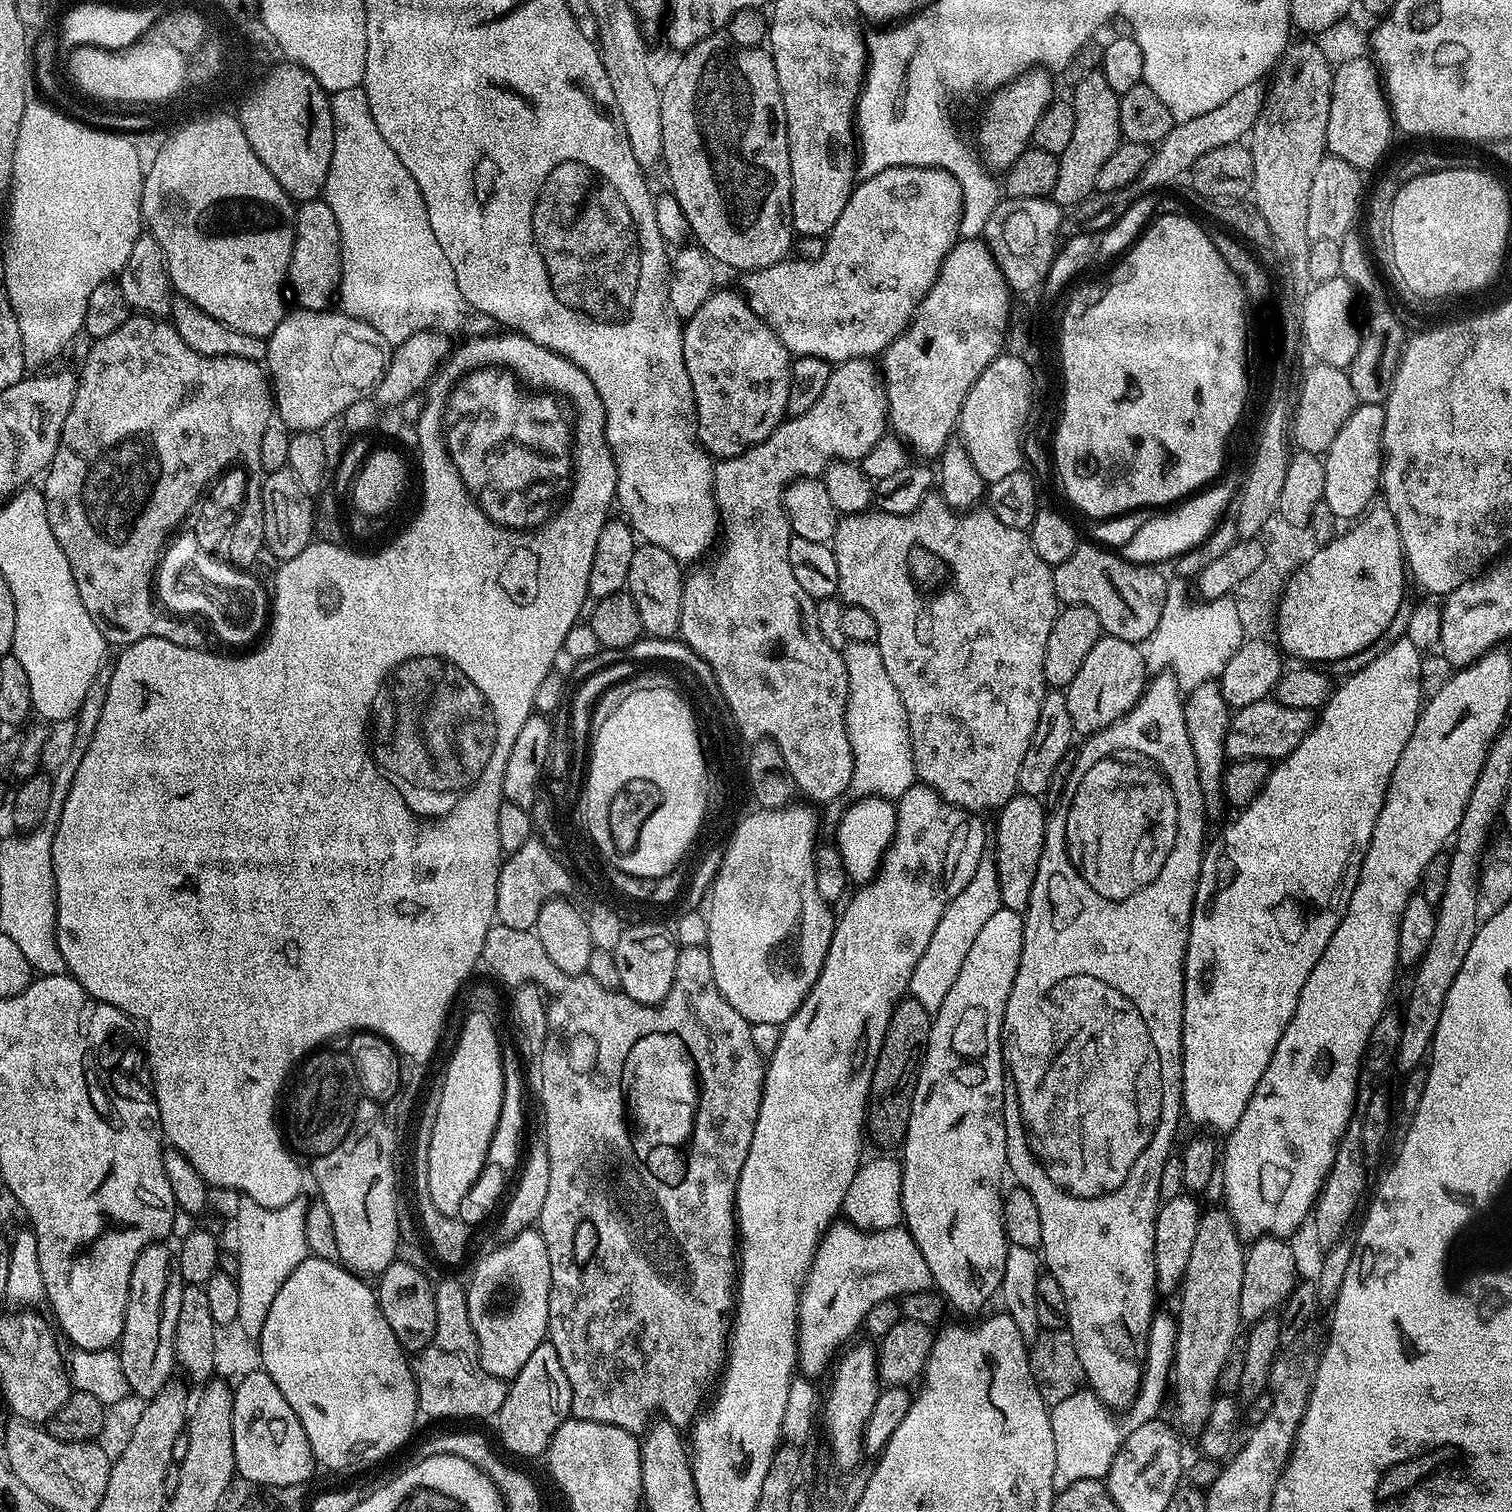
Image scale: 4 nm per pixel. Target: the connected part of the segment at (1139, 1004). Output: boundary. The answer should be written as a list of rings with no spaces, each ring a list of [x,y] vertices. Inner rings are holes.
[[[1165,670],[1153,675],[1147,681],[1144,693],[1140,695],[1140,701],[1122,718],[1118,718],[1110,726],[1106,726],[1100,732],[1091,733],[1088,740],[1081,746],[1080,752],[1075,753],[1073,769],[1070,770],[1068,780],[1061,790],[1059,800],[1051,809],[1044,826],[1044,845],[1042,846],[1042,858],[1038,862],[1038,874],[1034,878],[1034,886],[1030,890],[1030,902],[1028,911],[1023,913],[1024,918],[1024,941],[1022,942],[1022,958],[1018,962],[1018,974],[1014,978],[1014,986],[1010,990],[1010,998],[1006,1002],[1006,1010],[1002,1018],[1002,1030],[1000,1031],[1000,1049],[1004,1055],[1004,1125],[1006,1126],[1006,1146],[1008,1147],[1007,1171],[1016,1179],[1015,1183],[1025,1188],[1034,1198],[1034,1206],[1038,1206],[1040,1215],[1040,1246],[1042,1253],[1042,1264],[1047,1275],[1062,1286],[1062,1294],[1066,1297],[1066,1310],[1068,1311],[1067,1329],[1074,1338],[1074,1346],[1078,1350],[1078,1362],[1082,1362],[1082,1370],[1087,1387],[1105,1405],[1113,1410],[1119,1408],[1127,1409],[1131,1399],[1140,1389],[1140,1378],[1144,1367],[1144,1358],[1148,1350],[1148,1327],[1152,1325],[1154,1315],[1155,1277],[1154,1258],[1154,1222],[1157,1211],[1162,1203],[1160,1196],[1160,1183],[1164,1180],[1164,1163],[1172,1152],[1172,1143],[1176,1140],[1176,1127],[1180,1124],[1180,1112],[1182,1113],[1182,1097],[1184,1095],[1184,1061],[1182,1053],[1184,1050],[1184,959],[1188,949],[1188,935],[1190,934],[1190,922],[1192,921],[1192,907],[1196,901],[1196,883],[1200,877],[1200,858],[1206,847],[1206,836],[1204,840],[1204,816],[1206,817],[1206,805],[1204,803],[1204,792],[1200,789],[1200,778],[1196,775],[1196,759],[1192,753],[1192,743],[1188,740],[1188,731],[1184,721],[1184,700],[1182,689],[1177,683],[1175,676]]]

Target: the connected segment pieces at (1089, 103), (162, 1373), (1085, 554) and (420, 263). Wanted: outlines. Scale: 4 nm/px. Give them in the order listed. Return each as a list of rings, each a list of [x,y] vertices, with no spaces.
[[[1097,70],[1082,78],[1076,88],[1071,89],[1070,103],[1074,110],[1074,135],[1070,137],[1070,146],[1059,156],[1058,182],[1054,182],[1051,199],[1061,209],[1071,210],[1081,204],[1087,196],[1093,195],[1098,170],[1106,163],[1106,158],[1122,143],[1120,134],[1120,96],[1110,90],[1104,73]]]
[[[164,1242],[151,1244],[142,1250],[142,1254],[138,1254],[134,1262],[128,1286],[126,1316],[118,1345],[128,1391],[145,1402],[156,1396],[158,1390],[162,1390],[162,1386],[173,1379],[177,1367],[176,1350],[172,1343],[186,1285],[180,1276],[177,1257],[173,1249],[171,1252],[166,1245]]]
[[[1081,543],[1066,562],[1053,567],[1057,601],[1064,606],[1077,604],[1094,610],[1101,629],[1109,636],[1122,638],[1134,645],[1147,642],[1150,634],[1154,634],[1154,626],[1158,626],[1158,618],[1162,618],[1169,581],[1164,581],[1163,574],[1156,572],[1160,570],[1155,567],[1132,564],[1107,547],[1089,543]]]
[[[363,87],[331,93],[332,121],[334,122],[334,150],[322,198],[334,210],[342,246],[342,274],[338,304],[345,316],[368,323],[391,346],[406,342],[419,332],[464,332],[463,335],[487,336],[497,329],[496,320],[482,314],[458,290],[458,278],[446,258],[434,230],[430,230],[428,207],[418,190],[418,182],[398,162],[398,154],[390,150],[386,138],[378,130],[370,114],[370,102]]]

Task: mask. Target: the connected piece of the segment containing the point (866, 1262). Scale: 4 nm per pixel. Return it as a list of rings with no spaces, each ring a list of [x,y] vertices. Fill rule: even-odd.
[[[833,1222],[824,1231],[800,1286],[796,1311],[796,1366],[799,1375],[816,1378],[819,1372],[827,1370],[828,1363],[830,1368],[837,1353],[853,1339],[851,1336],[861,1331],[866,1314],[870,1314],[870,1306],[929,1291],[932,1285],[926,1260],[906,1228],[897,1226],[863,1232],[847,1222]]]

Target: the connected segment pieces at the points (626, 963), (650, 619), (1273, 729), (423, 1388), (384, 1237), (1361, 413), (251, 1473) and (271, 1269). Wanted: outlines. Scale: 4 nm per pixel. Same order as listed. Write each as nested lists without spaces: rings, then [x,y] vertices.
[[[636,924],[633,928],[625,927],[621,934],[621,940],[616,948],[611,950],[614,964],[618,968],[620,987],[619,991],[639,1004],[660,1004],[670,992],[670,986],[674,980],[674,966],[676,965],[676,953],[678,945],[671,935],[668,936],[660,928],[652,924]]]
[[[641,543],[634,558],[630,558],[630,574],[626,591],[632,597],[634,606],[638,606],[638,618],[644,632],[652,638],[672,638],[680,631],[682,614],[682,594],[685,577],[680,576],[681,561],[675,560],[662,546]]]
[[[1274,698],[1259,700],[1245,708],[1235,709],[1228,722],[1224,754],[1229,761],[1267,760],[1279,762],[1289,756],[1312,728],[1314,716],[1309,709],[1282,706]]]
[[[444,1280],[435,1285],[436,1329],[430,1346],[415,1357],[416,1398],[421,1413],[428,1416],[495,1417],[506,1402],[508,1384],[480,1368],[480,1351],[470,1326],[468,1294],[463,1283]]]
[[[383,1119],[353,1123],[339,1146],[311,1161],[319,1199],[326,1202],[338,1238],[339,1263],[361,1277],[379,1277],[397,1259],[402,1221],[393,1217],[392,1177]]]
[[[1357,403],[1350,418],[1346,418],[1342,430],[1338,430],[1334,442],[1330,442],[1327,452],[1323,453],[1324,500],[1341,521],[1351,521],[1359,517],[1373,503],[1372,495],[1375,492],[1377,495],[1382,463],[1383,429],[1383,404]]]
[[[263,1370],[246,1374],[232,1388],[232,1442],[234,1462],[241,1480],[270,1487],[309,1483],[314,1469],[306,1430],[290,1402]]]
[[[248,1197],[240,1199],[239,1212],[234,1217],[234,1224],[237,1224],[234,1251],[239,1258],[239,1270],[235,1276],[238,1288],[236,1321],[248,1337],[259,1337],[266,1315],[269,1314],[270,1303],[274,1302],[286,1278],[307,1259],[306,1208],[307,1203],[300,1198],[278,1208],[258,1206]]]

